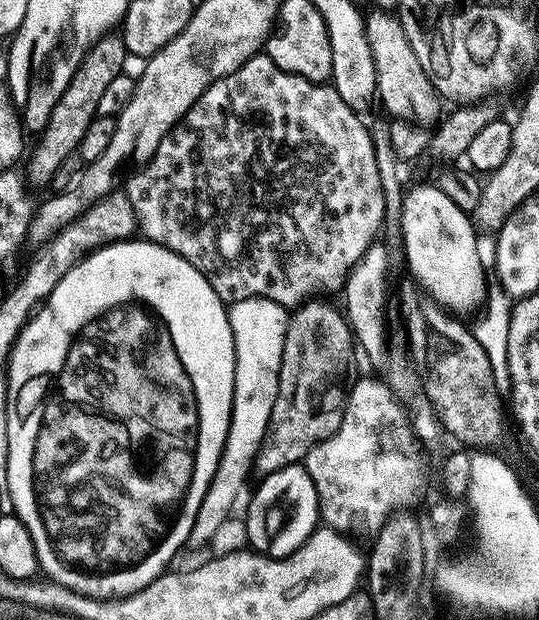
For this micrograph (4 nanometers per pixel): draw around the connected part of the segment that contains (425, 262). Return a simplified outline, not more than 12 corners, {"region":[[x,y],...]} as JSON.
{"region":[[442,189],[403,192],[411,278],[452,313],[485,302],[469,212]]}

